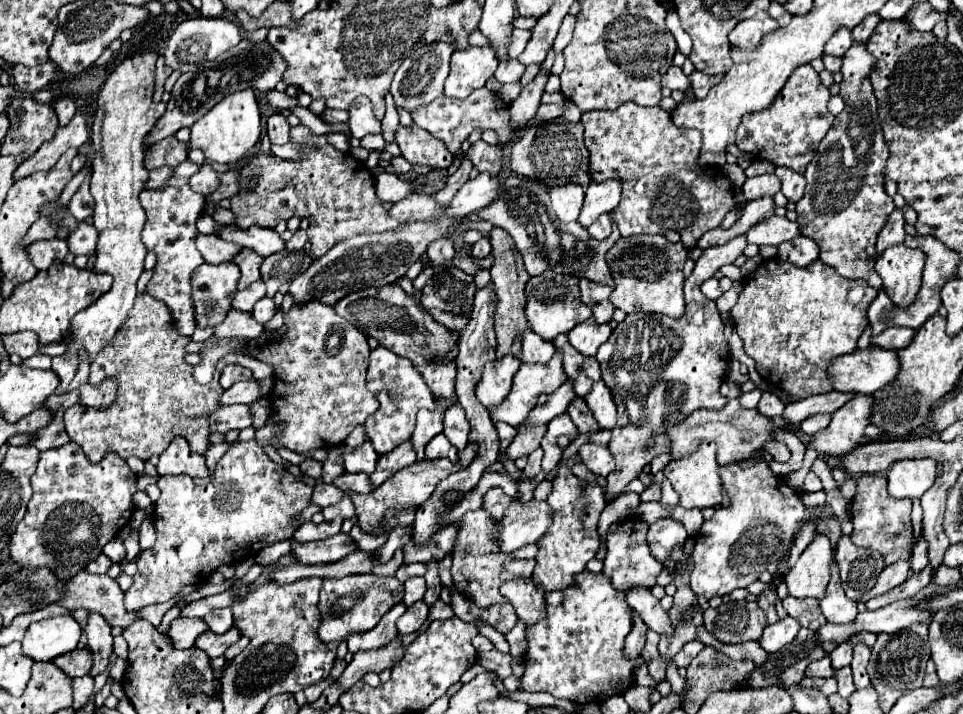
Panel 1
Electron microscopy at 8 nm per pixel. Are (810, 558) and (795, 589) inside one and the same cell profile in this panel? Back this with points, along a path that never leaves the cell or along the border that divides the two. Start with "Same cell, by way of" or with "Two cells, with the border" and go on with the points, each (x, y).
Same cell, by way of (804, 577)

